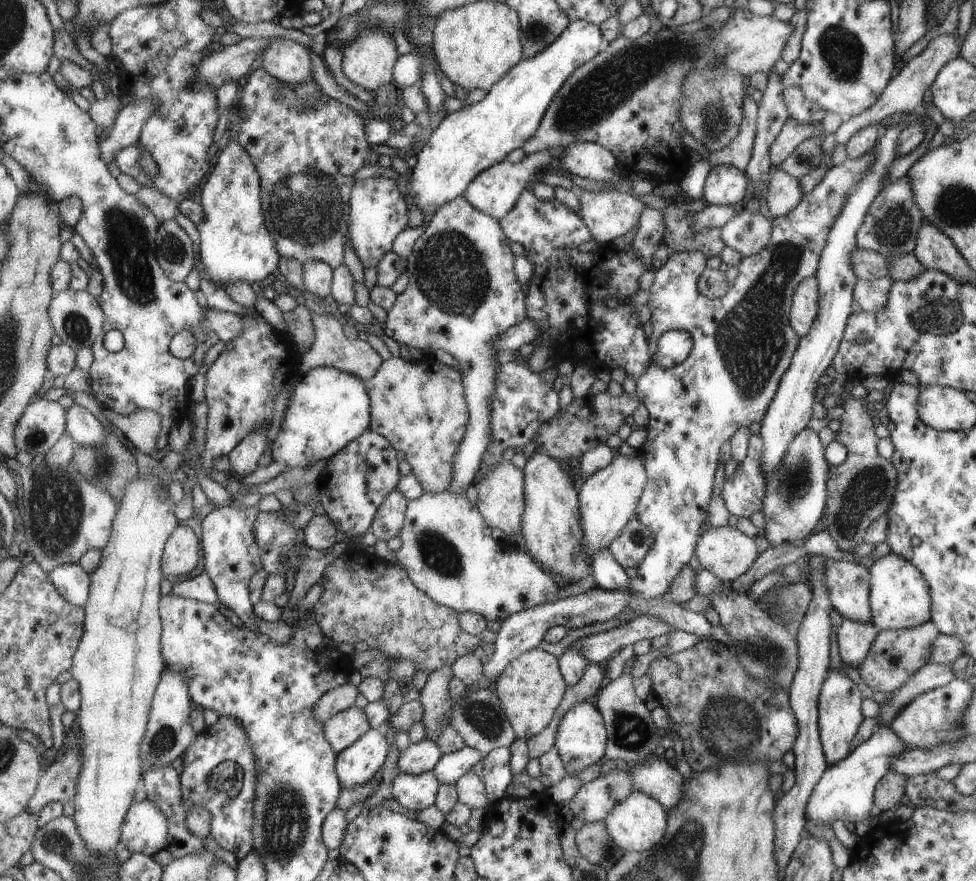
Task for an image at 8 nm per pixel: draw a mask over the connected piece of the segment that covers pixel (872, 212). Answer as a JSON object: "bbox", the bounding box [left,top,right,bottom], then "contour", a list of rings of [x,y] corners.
{"bbox":[855,176,923,258],"contour":[[[903,176],[894,182],[888,182],[877,196],[871,200],[861,226],[855,232],[855,243],[859,250],[871,250],[886,258],[911,254],[915,248],[917,232],[923,220],[919,208],[913,200],[913,192],[909,188],[909,178]]]}

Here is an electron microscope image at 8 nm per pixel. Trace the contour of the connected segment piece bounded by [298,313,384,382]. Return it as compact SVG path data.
M313 313L313 321L315 322L316 329L315 344L313 344L313 348L309 352L305 353L305 356L301 357L299 375L305 375L309 370L319 366L337 368L348 374L353 374L365 382L377 374L377 370L381 368L381 364L384 361L379 356L379 352L369 342L360 339L349 340L345 336L343 324L335 316L325 313L321 315Z

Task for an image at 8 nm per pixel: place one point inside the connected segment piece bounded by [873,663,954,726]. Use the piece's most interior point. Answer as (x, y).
(931, 675)

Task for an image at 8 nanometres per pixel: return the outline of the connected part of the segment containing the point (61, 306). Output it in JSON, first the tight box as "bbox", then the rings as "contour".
{"bbox":[50,288,105,351],"contour":[[[73,288],[57,294],[50,306],[50,316],[56,333],[75,351],[95,345],[105,326],[105,310],[98,297]]]}

